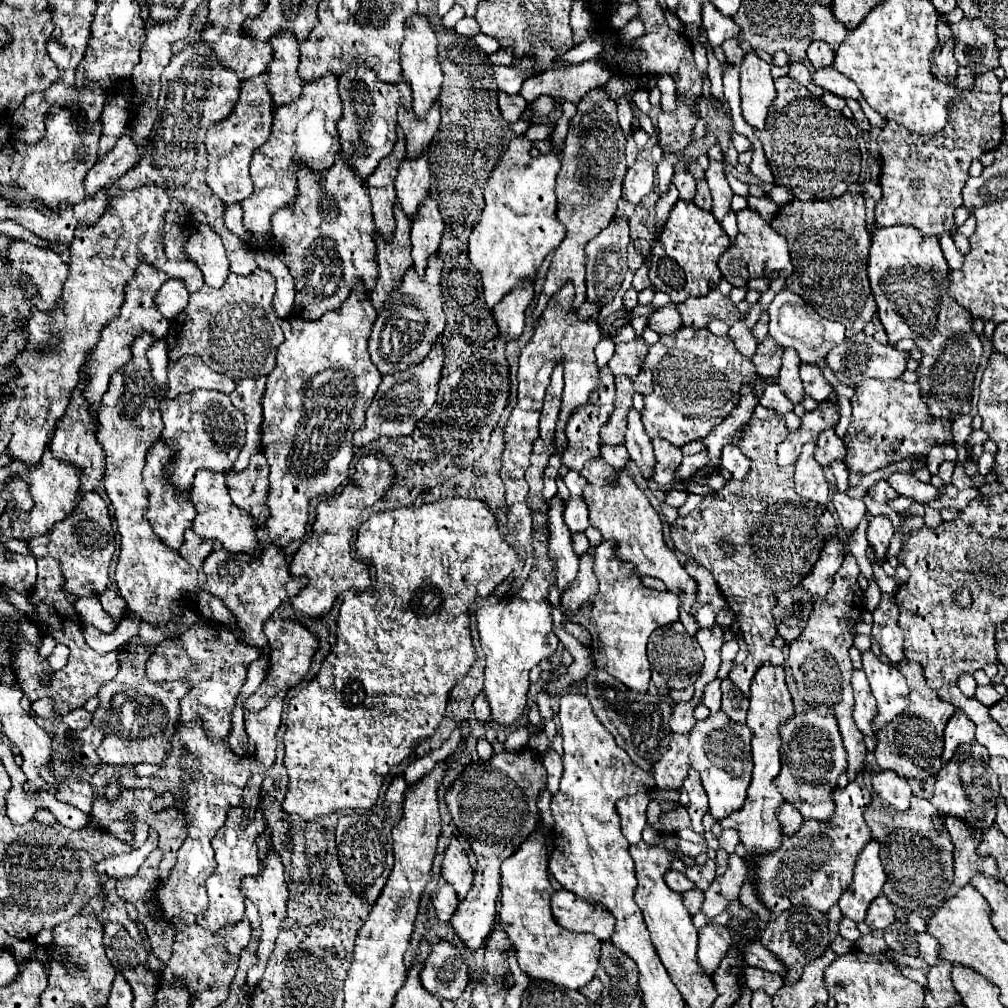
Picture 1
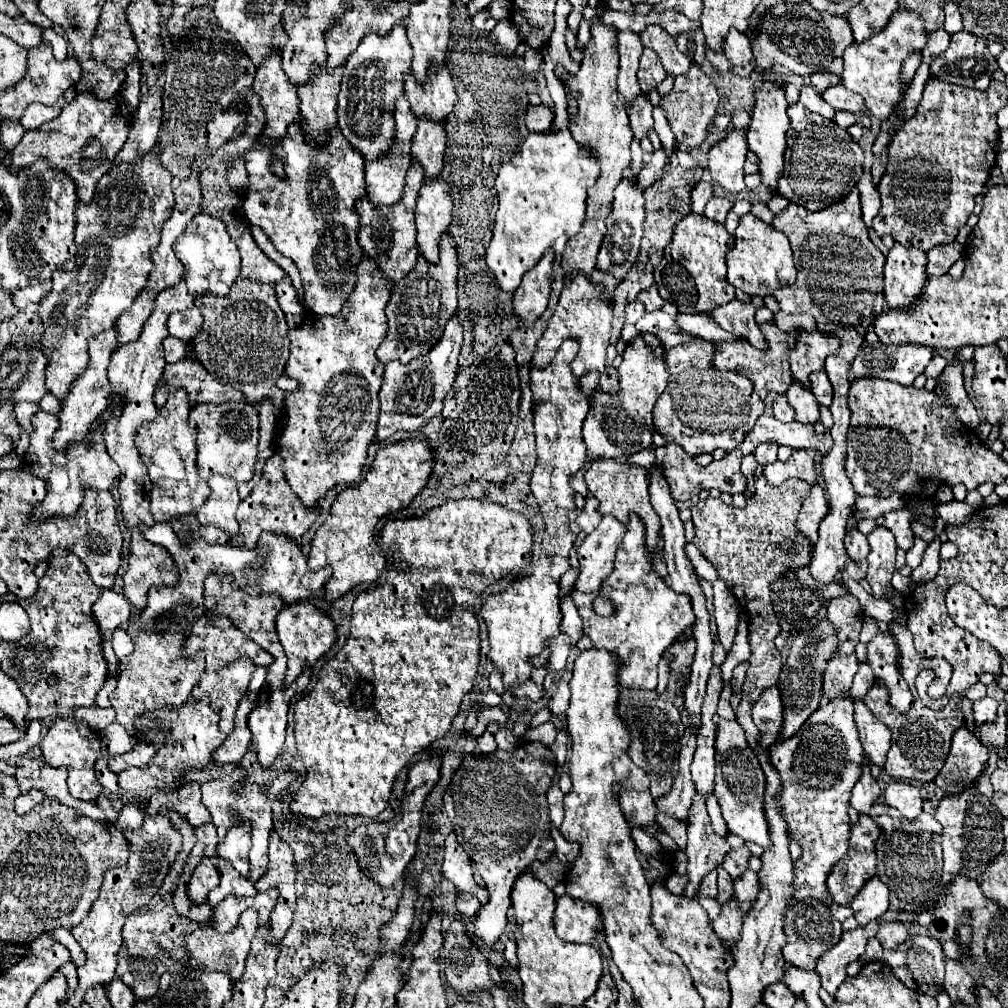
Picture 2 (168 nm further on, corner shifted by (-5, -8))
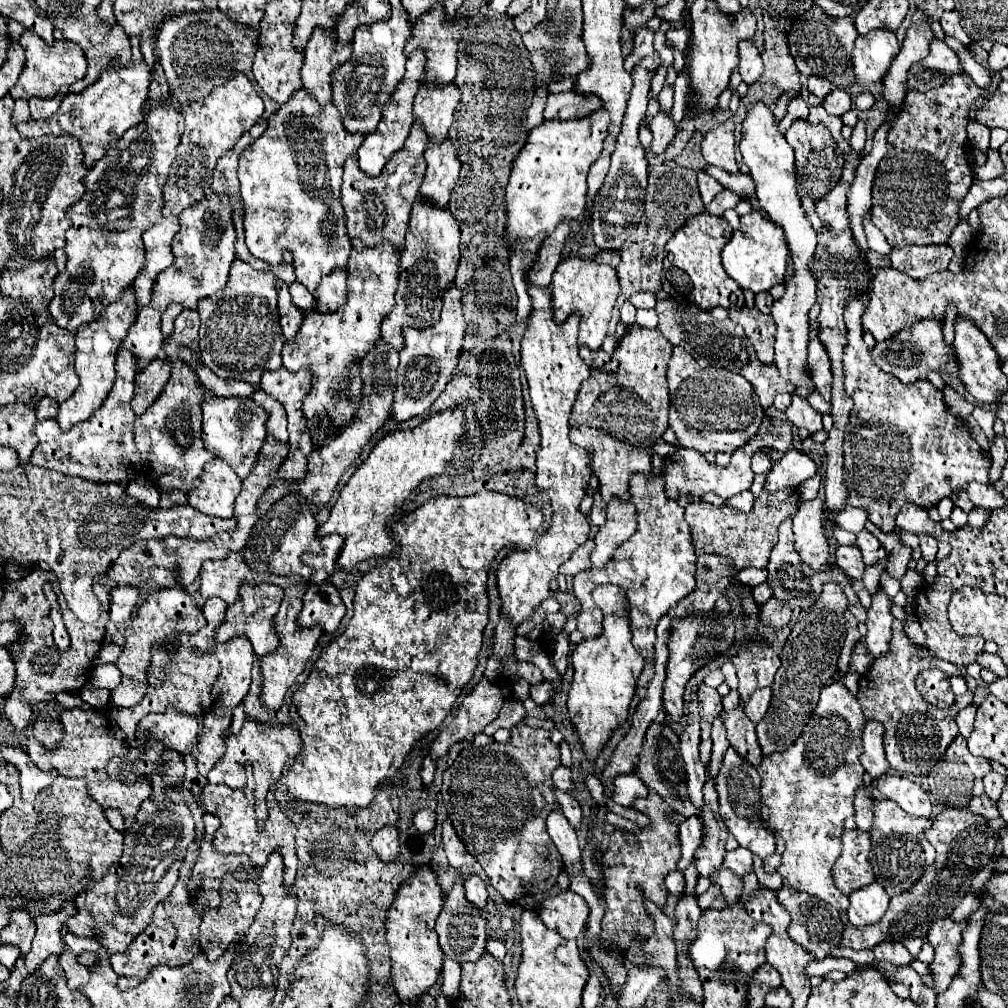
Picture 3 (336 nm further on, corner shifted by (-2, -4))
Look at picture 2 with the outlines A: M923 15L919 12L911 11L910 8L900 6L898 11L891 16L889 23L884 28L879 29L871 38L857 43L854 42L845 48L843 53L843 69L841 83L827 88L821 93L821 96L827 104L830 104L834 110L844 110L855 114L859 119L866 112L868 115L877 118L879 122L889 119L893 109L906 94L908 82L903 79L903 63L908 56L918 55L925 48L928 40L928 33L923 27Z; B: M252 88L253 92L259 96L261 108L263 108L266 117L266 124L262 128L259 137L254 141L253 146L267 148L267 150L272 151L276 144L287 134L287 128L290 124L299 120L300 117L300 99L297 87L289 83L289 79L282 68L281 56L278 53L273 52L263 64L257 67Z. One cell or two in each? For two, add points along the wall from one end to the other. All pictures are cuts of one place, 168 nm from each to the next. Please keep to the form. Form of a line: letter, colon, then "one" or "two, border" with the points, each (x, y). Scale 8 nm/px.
A: two, border (840, 83), (862, 98), (867, 111)
B: one

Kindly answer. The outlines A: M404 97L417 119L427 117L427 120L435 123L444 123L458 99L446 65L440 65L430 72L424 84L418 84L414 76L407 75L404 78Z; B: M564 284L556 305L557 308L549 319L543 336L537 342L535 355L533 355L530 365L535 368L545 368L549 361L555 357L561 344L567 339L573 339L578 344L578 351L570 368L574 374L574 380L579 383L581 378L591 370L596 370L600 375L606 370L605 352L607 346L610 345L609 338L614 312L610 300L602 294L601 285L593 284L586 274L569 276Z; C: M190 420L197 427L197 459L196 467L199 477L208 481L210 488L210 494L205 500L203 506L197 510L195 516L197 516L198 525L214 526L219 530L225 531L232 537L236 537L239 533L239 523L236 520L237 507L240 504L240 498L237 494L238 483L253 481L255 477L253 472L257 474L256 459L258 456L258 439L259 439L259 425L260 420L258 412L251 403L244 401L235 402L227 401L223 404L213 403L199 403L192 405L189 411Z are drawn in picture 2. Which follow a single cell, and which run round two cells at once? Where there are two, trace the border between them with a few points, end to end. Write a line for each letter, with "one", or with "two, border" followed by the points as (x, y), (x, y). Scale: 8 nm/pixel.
A: one
B: one
C: two, border (208, 480), (211, 475), (219, 474), (227, 475), (237, 483)

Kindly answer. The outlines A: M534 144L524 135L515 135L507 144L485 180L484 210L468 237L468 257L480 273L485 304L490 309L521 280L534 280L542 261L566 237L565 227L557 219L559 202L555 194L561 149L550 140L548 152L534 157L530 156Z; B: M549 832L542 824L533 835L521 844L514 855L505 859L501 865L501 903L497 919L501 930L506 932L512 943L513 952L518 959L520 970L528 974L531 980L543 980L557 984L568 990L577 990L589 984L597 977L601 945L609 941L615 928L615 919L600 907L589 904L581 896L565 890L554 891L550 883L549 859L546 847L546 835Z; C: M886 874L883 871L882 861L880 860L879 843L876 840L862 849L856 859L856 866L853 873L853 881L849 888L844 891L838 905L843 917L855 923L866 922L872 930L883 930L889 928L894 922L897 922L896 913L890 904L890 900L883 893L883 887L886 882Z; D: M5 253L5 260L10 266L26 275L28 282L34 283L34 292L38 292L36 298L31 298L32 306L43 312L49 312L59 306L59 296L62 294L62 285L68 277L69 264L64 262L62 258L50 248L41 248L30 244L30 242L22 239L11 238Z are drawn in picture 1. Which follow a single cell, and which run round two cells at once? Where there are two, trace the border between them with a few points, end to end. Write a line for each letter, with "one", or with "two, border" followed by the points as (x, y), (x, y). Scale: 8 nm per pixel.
A: one
B: two, border (554, 891), (550, 896), (553, 919), (568, 931), (586, 932), (602, 942)
C: two, border (882, 893), (869, 904), (864, 920)
D: one

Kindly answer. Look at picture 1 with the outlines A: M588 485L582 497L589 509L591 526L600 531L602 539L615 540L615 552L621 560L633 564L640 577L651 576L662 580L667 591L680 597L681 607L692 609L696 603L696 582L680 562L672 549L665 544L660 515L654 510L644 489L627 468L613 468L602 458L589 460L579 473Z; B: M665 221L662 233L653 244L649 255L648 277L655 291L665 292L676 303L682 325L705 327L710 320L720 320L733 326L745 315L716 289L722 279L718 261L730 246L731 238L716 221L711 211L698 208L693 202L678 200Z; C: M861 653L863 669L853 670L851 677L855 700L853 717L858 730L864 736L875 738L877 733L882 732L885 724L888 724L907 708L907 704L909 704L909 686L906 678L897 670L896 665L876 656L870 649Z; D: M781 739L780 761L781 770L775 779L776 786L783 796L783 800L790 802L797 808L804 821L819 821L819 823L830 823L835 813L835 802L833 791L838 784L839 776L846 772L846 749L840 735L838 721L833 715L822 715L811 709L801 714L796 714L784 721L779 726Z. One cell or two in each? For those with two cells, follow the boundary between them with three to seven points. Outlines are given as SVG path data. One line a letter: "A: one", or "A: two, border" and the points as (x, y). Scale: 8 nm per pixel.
A: one
B: two, border (715, 289), (710, 289), (701, 296), (686, 298), (678, 305)
C: two, border (863, 669), (870, 691), (876, 702), (876, 712), (872, 719), (872, 727), (877, 732)
D: one

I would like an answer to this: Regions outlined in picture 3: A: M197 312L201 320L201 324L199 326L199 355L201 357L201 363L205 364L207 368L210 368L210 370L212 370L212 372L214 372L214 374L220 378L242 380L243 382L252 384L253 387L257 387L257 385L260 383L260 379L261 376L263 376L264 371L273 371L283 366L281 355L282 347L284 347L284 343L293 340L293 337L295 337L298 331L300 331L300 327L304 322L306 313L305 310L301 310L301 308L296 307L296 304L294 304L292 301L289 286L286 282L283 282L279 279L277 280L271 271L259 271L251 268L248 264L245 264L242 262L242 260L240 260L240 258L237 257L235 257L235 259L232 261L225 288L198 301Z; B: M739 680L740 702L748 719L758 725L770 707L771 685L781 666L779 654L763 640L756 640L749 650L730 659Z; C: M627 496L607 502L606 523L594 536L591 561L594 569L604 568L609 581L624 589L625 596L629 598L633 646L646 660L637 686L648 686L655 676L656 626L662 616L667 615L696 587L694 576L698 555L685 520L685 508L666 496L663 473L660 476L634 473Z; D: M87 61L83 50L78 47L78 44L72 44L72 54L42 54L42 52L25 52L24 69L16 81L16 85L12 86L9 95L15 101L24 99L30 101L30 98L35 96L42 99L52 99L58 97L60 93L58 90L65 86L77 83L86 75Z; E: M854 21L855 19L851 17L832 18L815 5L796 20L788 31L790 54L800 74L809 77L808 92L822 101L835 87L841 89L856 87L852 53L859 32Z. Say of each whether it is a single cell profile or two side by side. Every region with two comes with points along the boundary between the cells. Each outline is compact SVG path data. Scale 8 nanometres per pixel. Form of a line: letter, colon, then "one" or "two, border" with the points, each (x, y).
A: two, border (277, 280), (274, 285), (276, 290), (276, 307), (279, 315), (280, 330), (285, 342)
B: two, border (770, 687), (758, 687), (741, 702)
C: two, border (627, 497), (633, 502), (636, 510), (636, 529), (612, 553), (604, 567)
D: one
E: two, border (809, 77), (816, 75), (825, 78), (834, 87)

